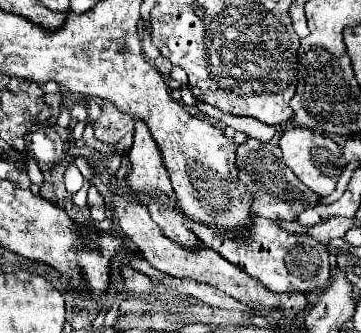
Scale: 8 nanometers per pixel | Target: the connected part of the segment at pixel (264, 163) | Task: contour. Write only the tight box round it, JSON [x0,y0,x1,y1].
[237,140,319,222]

